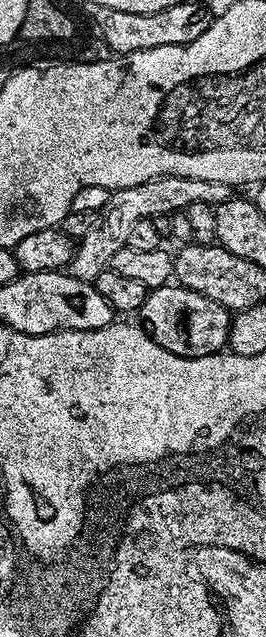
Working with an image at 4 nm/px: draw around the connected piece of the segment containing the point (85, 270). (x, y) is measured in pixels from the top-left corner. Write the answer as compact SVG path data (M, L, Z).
M157 177L136 187L115 189L111 192L110 204L100 214L102 225L95 224L85 235L77 238L74 257L70 260L68 272L76 279L92 283L96 275L110 268L112 255L116 255L116 251L125 247L128 243L128 231L132 231L132 226L140 219L181 214L188 207L192 207L192 203L219 205L231 195L232 189L229 185L191 177Z

